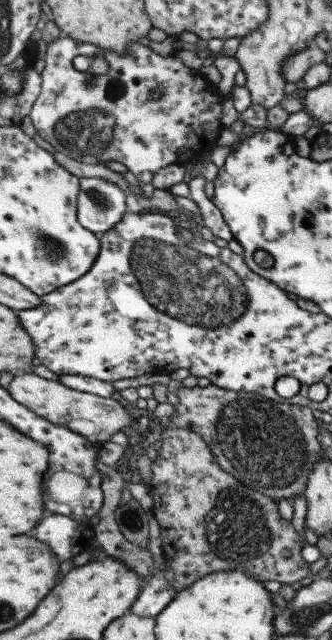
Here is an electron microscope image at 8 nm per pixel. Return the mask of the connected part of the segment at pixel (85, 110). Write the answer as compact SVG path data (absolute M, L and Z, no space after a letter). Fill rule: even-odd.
M60 36L48 45L44 59L45 67L40 74L41 90L29 116L41 138L47 140L55 149L63 149L79 157L83 163L121 162L138 180L148 185L152 183L157 170L171 164L182 166L213 150L219 134L226 128L221 123L224 96L219 94L216 86L203 78L199 70L185 66L175 54L163 57L137 42L132 43L127 55L118 56L93 44ZM76 56L103 58L109 69L101 75L93 75L89 70L79 71L73 67L73 59ZM155 87L163 93L157 100L151 98L151 91Z

